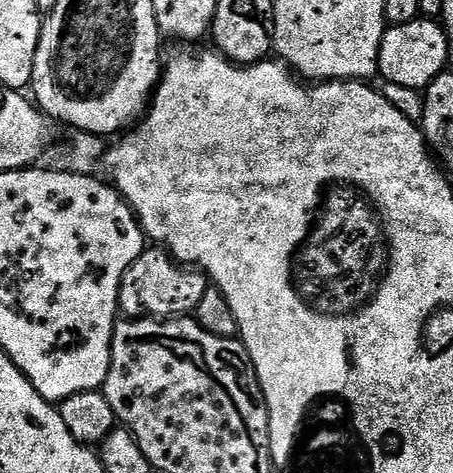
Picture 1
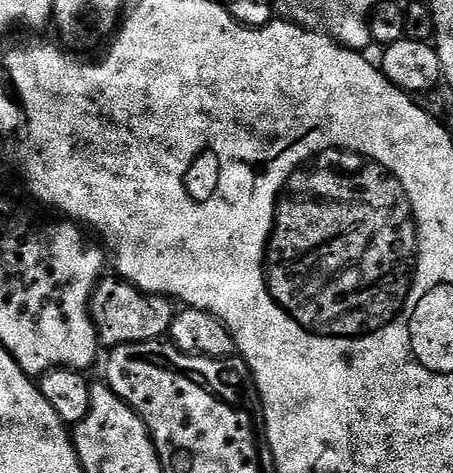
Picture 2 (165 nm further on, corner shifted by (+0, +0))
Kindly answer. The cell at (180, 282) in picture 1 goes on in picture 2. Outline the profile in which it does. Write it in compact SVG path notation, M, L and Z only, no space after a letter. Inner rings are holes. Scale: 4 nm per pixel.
M123 278L101 279L94 297L94 319L104 346L137 344L143 340L167 337L178 315L164 294L149 294Z

